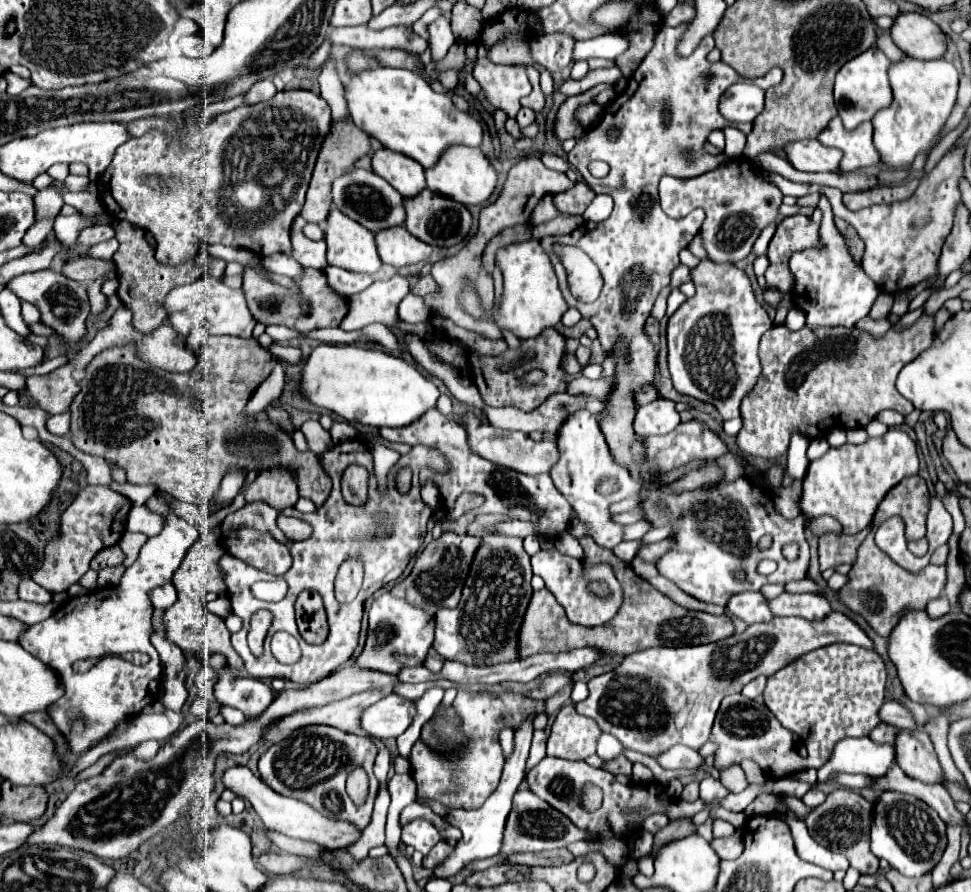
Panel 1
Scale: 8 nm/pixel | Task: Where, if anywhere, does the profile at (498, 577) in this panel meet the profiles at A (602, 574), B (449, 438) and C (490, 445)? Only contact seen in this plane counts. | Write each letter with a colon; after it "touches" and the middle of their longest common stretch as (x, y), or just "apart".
A: touches (531, 566)
B: touches (491, 514)
C: apart

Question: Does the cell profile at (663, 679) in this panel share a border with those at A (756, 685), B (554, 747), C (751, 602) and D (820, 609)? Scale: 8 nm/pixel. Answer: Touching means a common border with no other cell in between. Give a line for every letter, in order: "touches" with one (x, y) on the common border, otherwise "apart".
A: touches (752, 679)
B: touches (587, 717)
C: touches (761, 622)
D: touches (804, 617)

